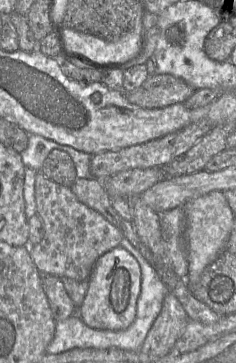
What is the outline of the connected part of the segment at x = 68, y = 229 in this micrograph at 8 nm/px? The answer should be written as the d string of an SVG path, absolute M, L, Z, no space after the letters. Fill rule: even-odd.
M41 172L36 175L35 200L45 232L38 244L29 247L29 253L41 274L87 281L98 258L120 246L124 235L117 227L80 202L71 187L60 185Z

